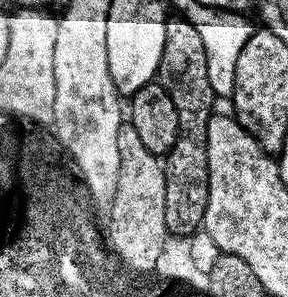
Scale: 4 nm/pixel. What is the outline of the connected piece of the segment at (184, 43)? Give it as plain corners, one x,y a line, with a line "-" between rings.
183,17
168,19
166,25
166,45
162,45
162,61
156,70
156,79
170,93
170,101
174,101
174,109
178,109
178,141
168,150
163,160
166,173
166,225
173,236
191,237
201,230
206,213
206,201
210,193
210,169
206,153
206,125
210,125
214,108
214,96
210,89
210,77
206,74
206,48
202,46
202,37
198,29
189,19

